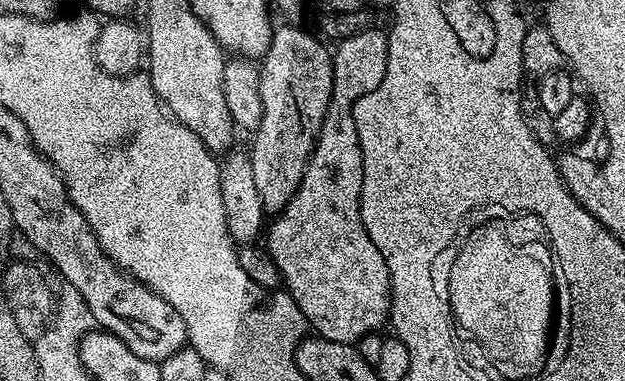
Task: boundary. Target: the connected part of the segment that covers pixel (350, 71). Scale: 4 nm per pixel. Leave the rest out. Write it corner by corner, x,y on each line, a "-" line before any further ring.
370,28
359,32
355,36
351,36
347,40
336,43
333,55
333,87
331,88
331,100
327,104
327,112
325,119
321,125
321,131
317,137
317,143
313,145
313,155
309,158
309,163
305,169
303,180
299,184
299,188
295,192
295,196
291,196
291,200
286,204
284,210
276,215
268,223
267,229
263,234
264,249
269,251
271,260
275,264
275,268
279,268
281,273
281,281
284,289
295,300
295,304
299,304
299,312
304,316
306,323
310,327
313,326
320,337
331,340
332,342
348,342
356,344
361,341
363,336
380,331
381,325
389,322
389,273
387,272
387,264
384,256
379,252
379,248
375,248
375,244
371,244
371,236
367,236
367,228
363,228
363,220
361,219
361,189
363,188
363,152
359,144
359,136
355,132
355,116
353,115
353,106
358,98
362,98
367,92
375,92
375,88
379,88
379,84
383,84
383,76
387,68
387,56
389,55
389,40
384,29

